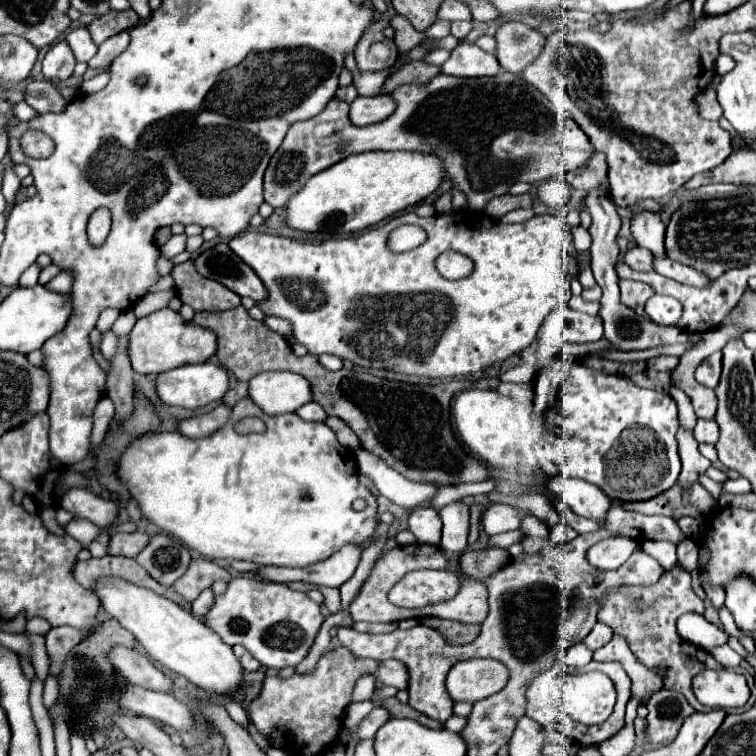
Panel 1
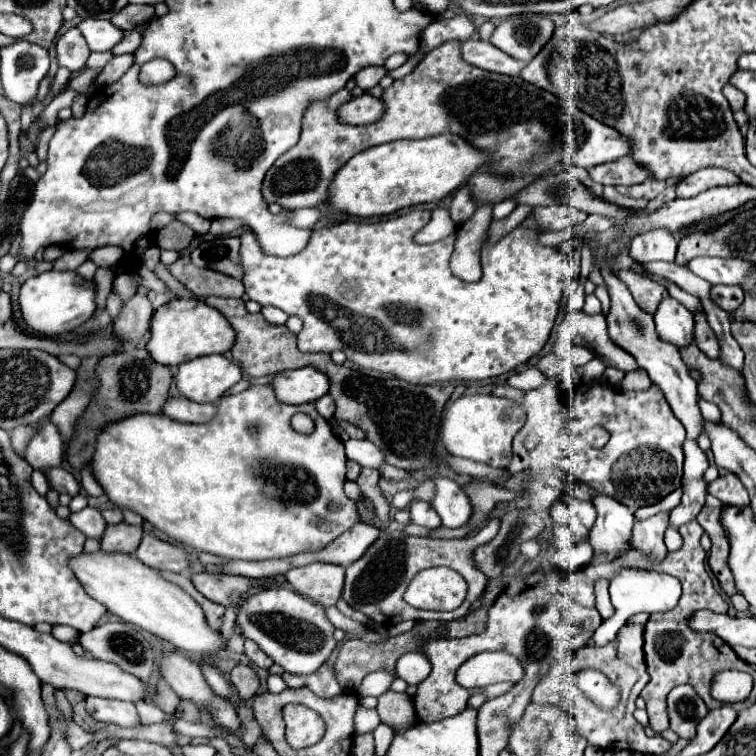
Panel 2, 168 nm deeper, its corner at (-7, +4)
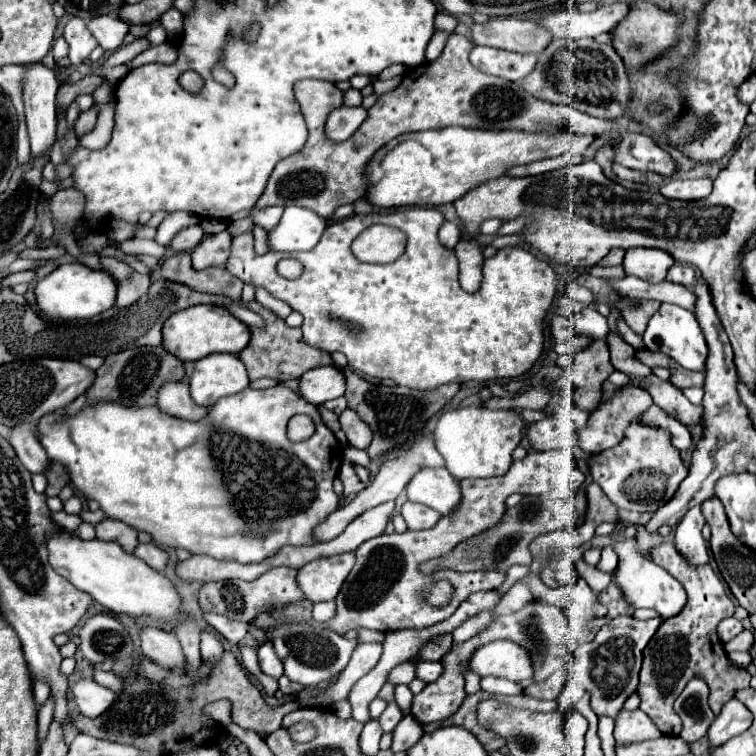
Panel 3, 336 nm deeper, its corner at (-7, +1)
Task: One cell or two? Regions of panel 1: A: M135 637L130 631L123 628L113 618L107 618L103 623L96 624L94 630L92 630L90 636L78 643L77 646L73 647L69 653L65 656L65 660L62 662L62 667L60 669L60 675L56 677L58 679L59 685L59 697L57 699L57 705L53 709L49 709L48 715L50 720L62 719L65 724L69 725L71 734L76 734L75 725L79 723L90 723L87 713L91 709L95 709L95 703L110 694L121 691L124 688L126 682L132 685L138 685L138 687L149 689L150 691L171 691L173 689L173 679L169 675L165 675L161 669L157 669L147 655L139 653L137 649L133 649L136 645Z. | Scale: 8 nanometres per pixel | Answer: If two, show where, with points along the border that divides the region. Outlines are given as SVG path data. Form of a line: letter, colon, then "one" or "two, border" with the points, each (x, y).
A: two, border (132, 649), (117, 645), (109, 654), (111, 662), (126, 681)

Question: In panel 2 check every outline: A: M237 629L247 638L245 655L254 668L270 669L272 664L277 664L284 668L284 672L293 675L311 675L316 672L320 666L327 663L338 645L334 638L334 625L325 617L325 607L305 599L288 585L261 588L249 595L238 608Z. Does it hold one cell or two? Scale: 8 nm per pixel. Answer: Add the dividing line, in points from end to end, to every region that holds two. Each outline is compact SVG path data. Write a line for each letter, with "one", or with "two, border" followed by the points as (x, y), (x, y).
A: two, border (247, 640), (251, 639), (274, 663)

